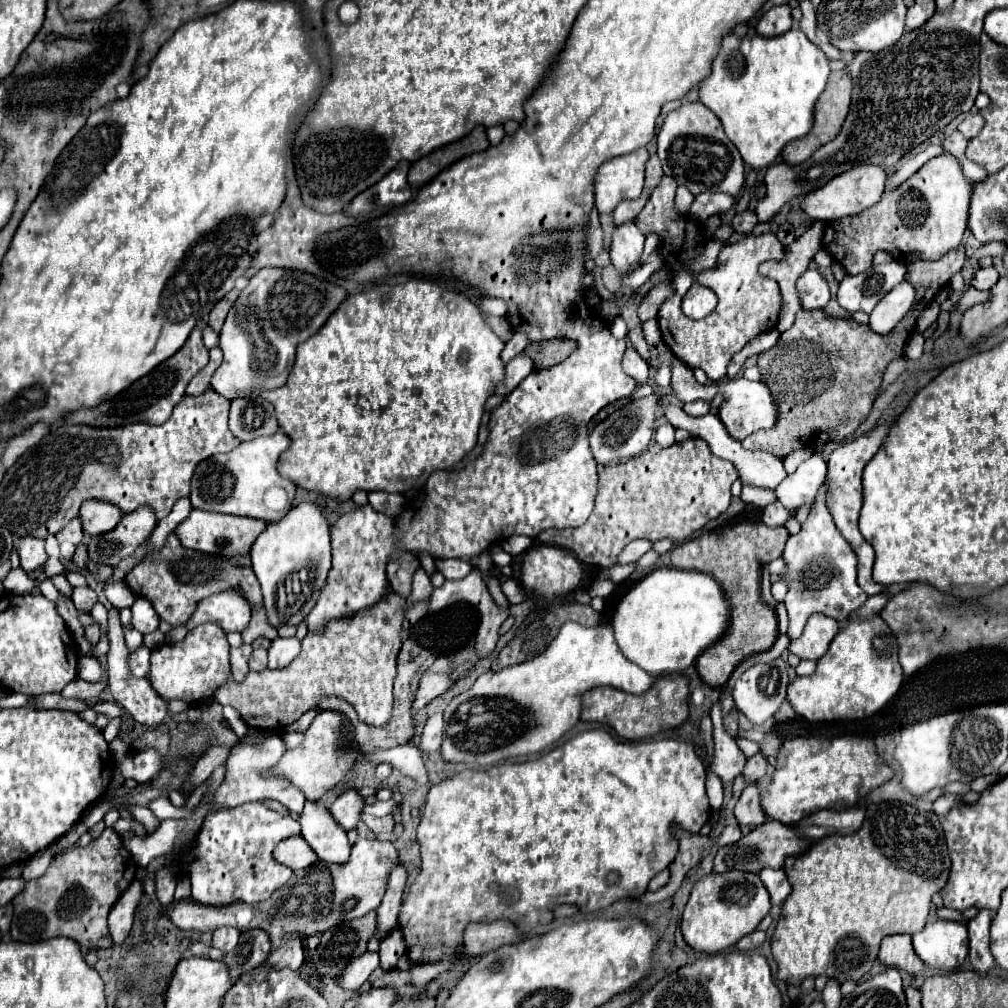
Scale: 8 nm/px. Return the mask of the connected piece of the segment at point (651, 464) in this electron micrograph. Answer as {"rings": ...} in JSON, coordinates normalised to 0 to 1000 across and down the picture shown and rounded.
{"rings":[[[686,434],[686,436],[680,436],[680,438],[676,438],[676,439],[668,439],[666,443],[656,443],[656,441],[648,439],[640,449],[636,449],[636,451],[624,455],[622,459],[608,461],[608,463],[600,463],[600,465],[594,469],[594,487],[592,487],[592,495],[590,495],[590,505],[588,505],[588,509],[586,509],[586,513],[582,515],[580,521],[576,521],[576,523],[572,523],[572,525],[545,525],[545,527],[539,527],[539,529],[533,533],[533,537],[535,537],[535,539],[545,539],[545,541],[561,543],[561,545],[568,547],[568,549],[572,551],[572,555],[578,557],[578,559],[582,559],[582,561],[606,563],[606,561],[610,561],[612,551],[616,549],[616,545],[618,545],[622,539],[626,539],[628,535],[642,533],[642,535],[646,535],[646,537],[654,537],[654,535],[666,533],[670,539],[678,539],[678,537],[682,537],[688,529],[695,527],[695,525],[699,523],[701,517],[711,515],[711,513],[723,503],[723,497],[725,497],[725,479],[727,479],[731,473],[733,473],[733,469],[731,469],[731,465],[727,463],[727,459],[723,459],[723,457],[719,457],[719,455],[711,455],[711,453],[703,447],[703,441],[701,441],[697,436]]]}

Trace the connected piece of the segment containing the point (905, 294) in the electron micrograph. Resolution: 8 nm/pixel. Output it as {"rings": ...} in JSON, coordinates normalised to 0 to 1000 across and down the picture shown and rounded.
{"rings":[[[894,279],[890,285],[886,285],[866,307],[862,324],[868,330],[882,330],[894,316],[896,313],[904,307],[908,299],[908,287],[902,279]]]}

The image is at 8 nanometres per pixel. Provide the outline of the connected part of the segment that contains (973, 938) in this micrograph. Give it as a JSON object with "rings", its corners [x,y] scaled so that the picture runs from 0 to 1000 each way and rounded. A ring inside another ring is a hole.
{"rings":[[[971,902],[969,910],[965,910],[959,916],[961,951],[963,951],[965,961],[971,965],[979,965],[987,957],[987,951],[981,941],[981,918],[983,918],[983,904],[981,902]]]}

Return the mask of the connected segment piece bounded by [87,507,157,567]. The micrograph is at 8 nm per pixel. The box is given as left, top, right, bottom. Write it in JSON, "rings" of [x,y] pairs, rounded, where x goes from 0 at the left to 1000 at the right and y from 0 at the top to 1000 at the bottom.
{"rings":[[[138,503],[132,509],[122,511],[118,521],[102,531],[90,533],[86,545],[88,555],[94,559],[116,563],[116,559],[146,537],[152,523],[156,521],[156,515],[148,503]]]}

